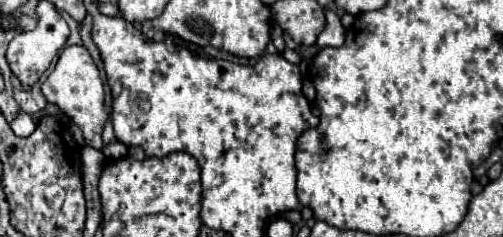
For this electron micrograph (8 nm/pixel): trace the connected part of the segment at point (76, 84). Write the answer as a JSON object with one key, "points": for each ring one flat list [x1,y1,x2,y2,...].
{"points":[[68,46,60,54,60,60,54,72,42,84,42,92,48,98,48,102,58,104,60,110,66,112,82,128,86,146,92,146,96,150,102,148,102,128,108,118,108,112,104,108,104,86,102,86,98,68,84,46]]}

